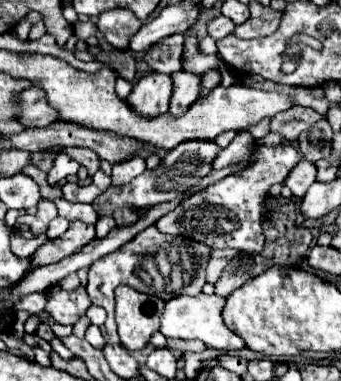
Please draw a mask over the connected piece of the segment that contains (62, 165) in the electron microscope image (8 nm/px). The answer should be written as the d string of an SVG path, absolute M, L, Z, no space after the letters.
M62 152L62 154L56 156L54 166L52 166L52 170L48 172L48 182L50 182L50 184L56 184L58 180L66 178L68 174L76 174L78 168L80 168L80 164L78 164L74 158L70 158L68 154Z

